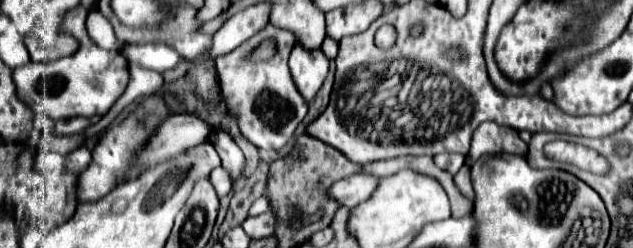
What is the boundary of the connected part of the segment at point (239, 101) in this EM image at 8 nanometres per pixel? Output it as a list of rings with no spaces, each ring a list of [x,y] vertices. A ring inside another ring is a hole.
[[[267,24],[253,38],[243,42],[237,50],[233,50],[227,56],[219,56],[215,60],[227,110],[237,120],[241,134],[257,148],[281,150],[307,114],[307,100],[297,90],[287,66],[289,54],[295,44],[297,44],[297,36],[291,30],[283,30],[283,28],[275,28],[273,24]],[[267,38],[277,42],[277,56],[273,56],[273,60],[267,62],[245,62],[245,54],[251,54],[253,46],[257,46],[257,42]]]

